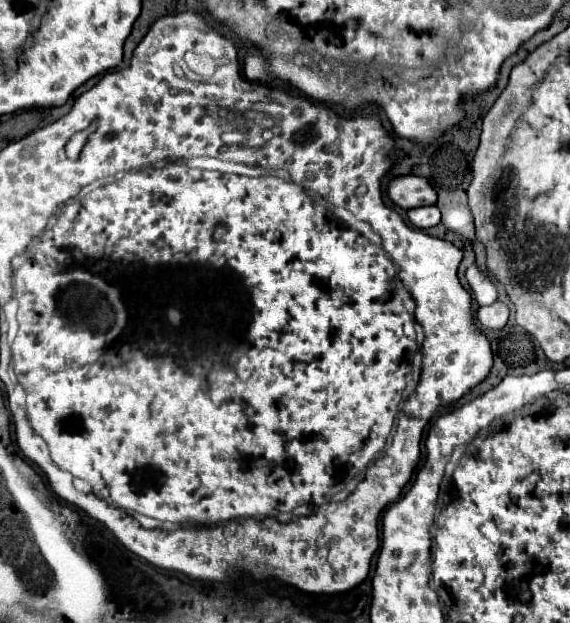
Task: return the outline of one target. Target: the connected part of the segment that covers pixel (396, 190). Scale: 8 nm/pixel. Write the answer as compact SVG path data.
M399 175L391 179L387 187L387 195L395 205L403 209L415 209L437 203L435 189L429 185L425 177L419 175Z

